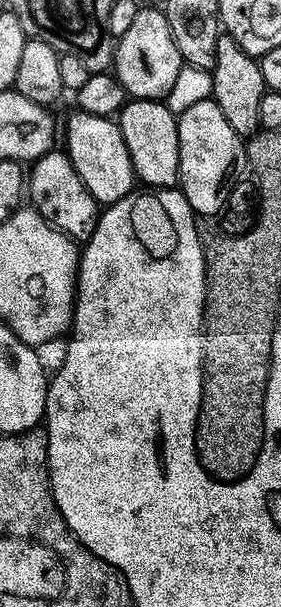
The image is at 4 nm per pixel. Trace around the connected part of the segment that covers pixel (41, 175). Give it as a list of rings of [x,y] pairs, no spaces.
[[[52,149],[34,160],[30,167],[25,183],[30,206],[62,235],[67,235],[72,241],[86,241],[99,223],[101,204],[93,197],[93,193],[89,193],[89,189],[85,189],[85,181],[77,177],[77,169],[73,169],[73,161],[69,161],[66,150]]]

